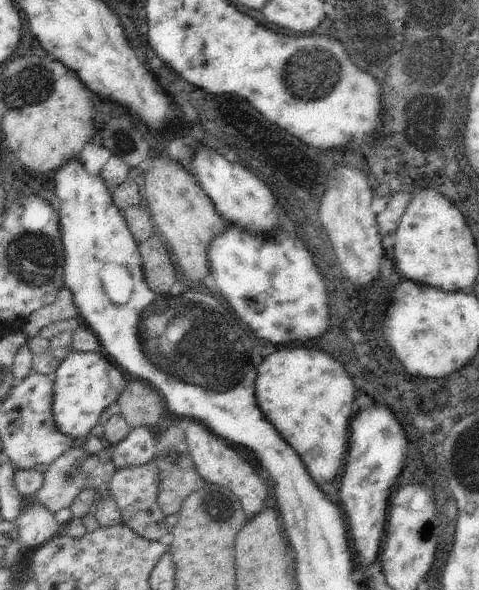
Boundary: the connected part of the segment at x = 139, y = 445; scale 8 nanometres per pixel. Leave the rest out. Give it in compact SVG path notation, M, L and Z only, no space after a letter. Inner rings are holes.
M137 427L131 433L113 446L111 459L115 465L115 471L125 467L139 467L149 463L157 453L157 437L148 427Z

